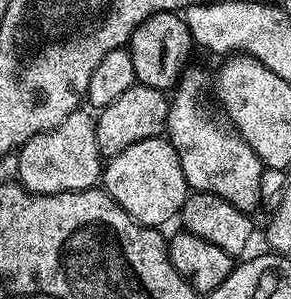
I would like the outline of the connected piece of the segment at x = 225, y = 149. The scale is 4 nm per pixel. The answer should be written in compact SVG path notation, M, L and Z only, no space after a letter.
M185 76L177 84L174 92L171 94L168 103L166 136L169 143L174 147L174 151L178 151L178 163L182 163L182 175L186 175L186 183L189 190L218 195L218 199L226 199L226 203L234 203L234 207L238 207L238 211L249 215L255 214L255 209L260 205L260 192L264 189L266 166L260 162L260 156L242 138L227 128L224 130L204 110L204 105L200 102L200 88L204 85L203 79L200 77L187 77Z

